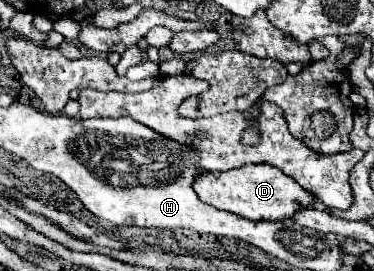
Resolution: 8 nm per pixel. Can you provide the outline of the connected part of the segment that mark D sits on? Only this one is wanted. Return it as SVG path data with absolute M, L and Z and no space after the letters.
M246 164L228 172L200 172L192 184L198 198L214 208L238 214L248 220L286 220L292 212L306 208L312 202L290 176L270 164Z

